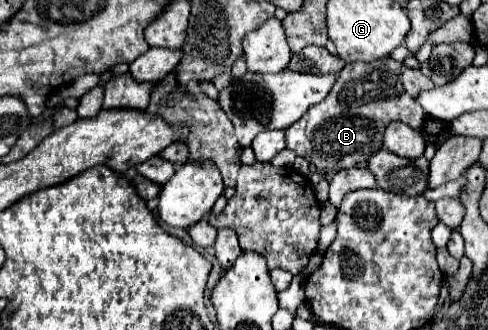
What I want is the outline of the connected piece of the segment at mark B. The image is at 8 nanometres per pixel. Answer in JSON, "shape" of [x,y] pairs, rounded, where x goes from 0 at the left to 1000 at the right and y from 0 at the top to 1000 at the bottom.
{"shape":[[[799,176],[717,188],[693,224],[684,267],[664,309],[635,321],[611,370],[586,388],[586,448],[607,461],[607,473],[627,479],[635,497],[648,497],[664,527],[725,509],[783,448],[787,388],[803,364],[832,370],[844,388],[865,388],[869,333],[857,321],[852,285],[885,261],[889,255],[857,212],[840,212],[824,188],[807,188]]]}

